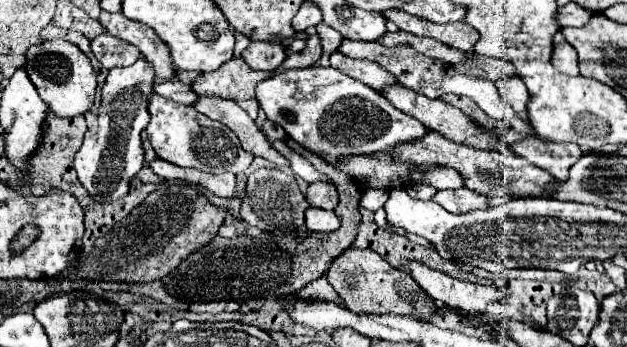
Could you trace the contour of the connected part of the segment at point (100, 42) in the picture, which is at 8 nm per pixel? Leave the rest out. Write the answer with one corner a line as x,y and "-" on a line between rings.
108,32
96,36
90,42
90,48
94,52
94,56
98,58
98,62
104,68
116,68
116,66
128,66
132,62
136,62
140,58
140,50

